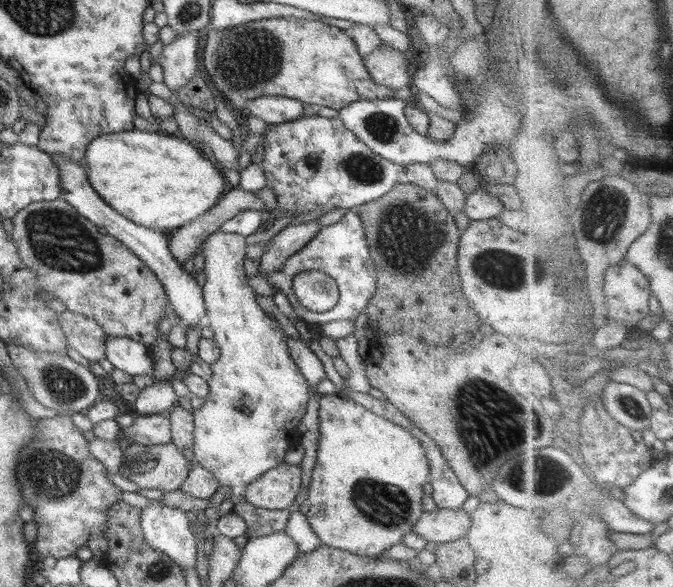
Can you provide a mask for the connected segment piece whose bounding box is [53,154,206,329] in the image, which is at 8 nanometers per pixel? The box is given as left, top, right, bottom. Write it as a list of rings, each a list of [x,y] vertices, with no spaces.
[[[56,154],[53,158],[54,163],[60,169],[60,185],[62,185],[60,198],[71,204],[80,216],[86,217],[97,226],[103,226],[106,229],[106,234],[123,242],[136,256],[142,259],[142,262],[154,272],[158,280],[163,284],[169,300],[168,306],[176,312],[176,316],[181,320],[181,324],[184,327],[192,328],[194,326],[196,328],[196,326],[199,326],[200,329],[205,326],[206,303],[204,303],[204,297],[202,297],[202,286],[198,285],[196,274],[190,275],[184,269],[182,263],[178,259],[174,259],[169,247],[168,233],[154,231],[136,224],[106,204],[90,185],[90,181],[88,181],[88,177],[84,173],[84,167],[80,162],[72,162],[64,154]]]

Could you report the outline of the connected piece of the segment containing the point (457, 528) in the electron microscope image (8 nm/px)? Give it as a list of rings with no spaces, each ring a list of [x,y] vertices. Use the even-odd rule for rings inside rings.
[[[436,509],[423,512],[418,523],[414,524],[414,531],[426,542],[436,544],[460,540],[472,526],[471,514],[462,509]]]

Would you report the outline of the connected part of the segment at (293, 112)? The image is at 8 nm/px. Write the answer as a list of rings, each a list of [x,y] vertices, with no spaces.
[[[258,96],[246,102],[246,108],[253,116],[258,116],[271,125],[294,121],[304,116],[305,106],[286,96]]]

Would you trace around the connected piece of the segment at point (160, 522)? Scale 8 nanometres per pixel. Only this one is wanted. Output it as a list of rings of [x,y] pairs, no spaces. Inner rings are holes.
[[[154,503],[142,509],[142,514],[140,514],[141,537],[157,552],[168,555],[182,570],[190,568],[196,570],[196,552],[198,552],[196,546],[198,546],[199,534],[196,525],[190,522],[186,513],[184,510],[166,507],[161,503]]]

